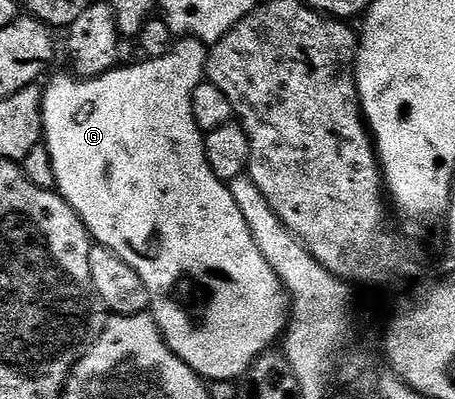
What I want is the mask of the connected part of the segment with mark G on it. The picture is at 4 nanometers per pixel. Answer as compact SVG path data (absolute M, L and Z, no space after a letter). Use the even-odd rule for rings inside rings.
M181 38L175 47L166 53L166 57L157 59L145 58L143 61L133 62L131 65L120 65L97 79L81 79L75 74L56 75L49 81L44 92L44 133L43 142L46 144L50 157L54 161L56 174L56 190L65 201L76 210L78 217L86 225L89 235L99 246L114 252L126 265L138 273L138 277L146 285L150 300L150 314L155 319L158 329L164 334L168 348L174 352L190 369L194 369L205 381L212 379L239 380L252 368L253 363L269 350L272 342L283 336L288 326L290 314L290 300L279 277L274 273L262 257L262 249L254 241L254 233L250 233L250 225L246 225L246 217L242 217L242 209L232 196L232 188L223 179L219 179L210 169L206 149L204 148L205 132L198 129L194 121L192 108L192 94L200 83L205 82L208 66L209 48L199 39Z

